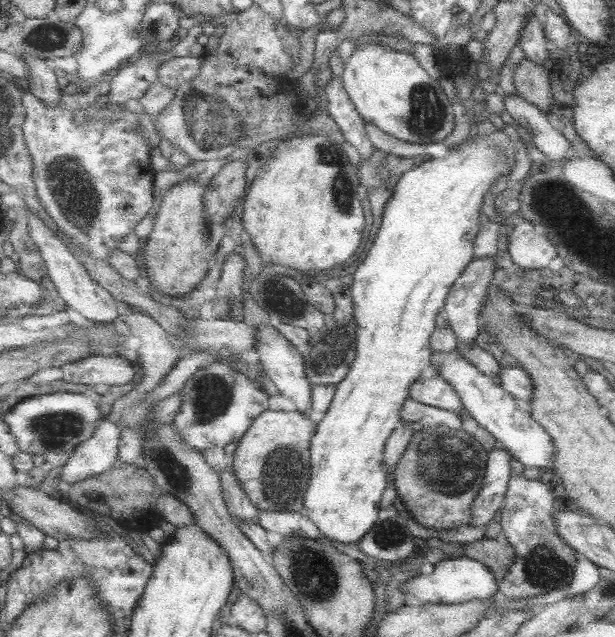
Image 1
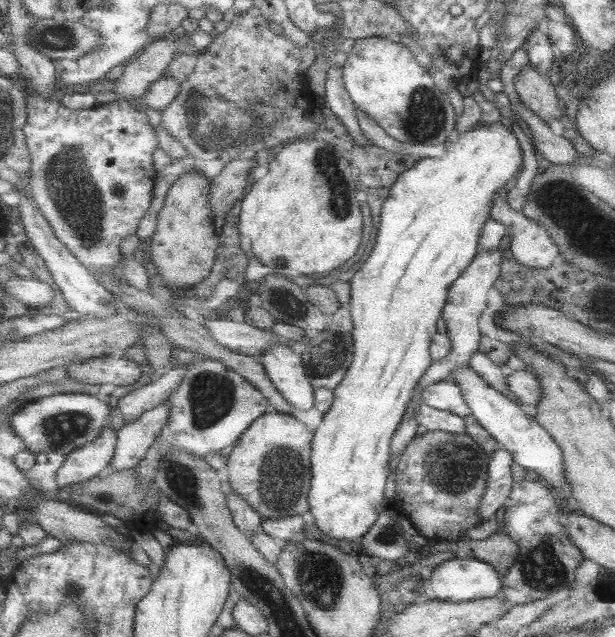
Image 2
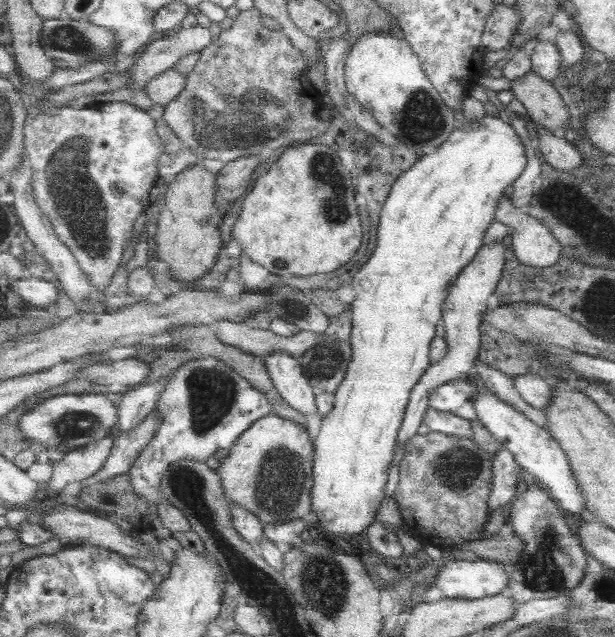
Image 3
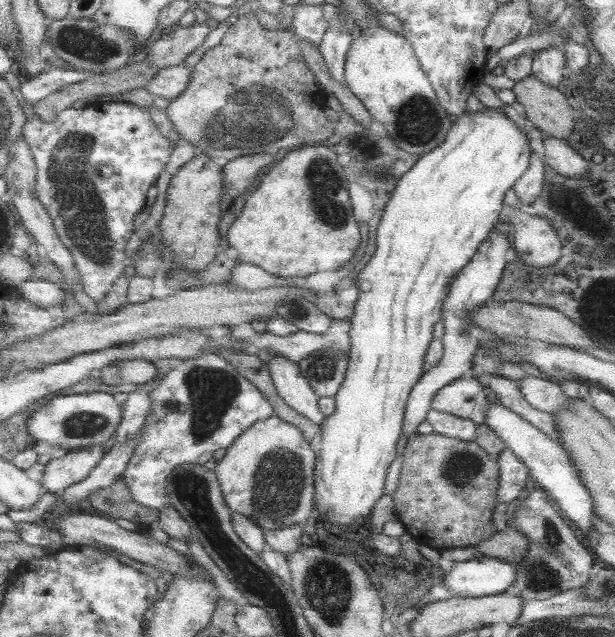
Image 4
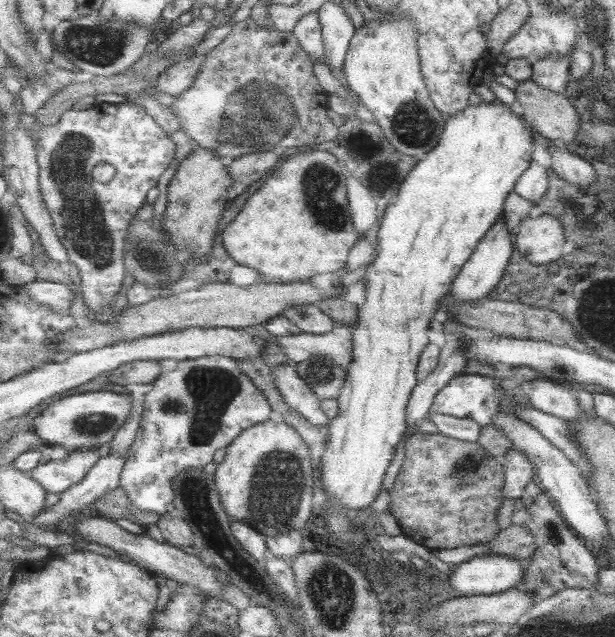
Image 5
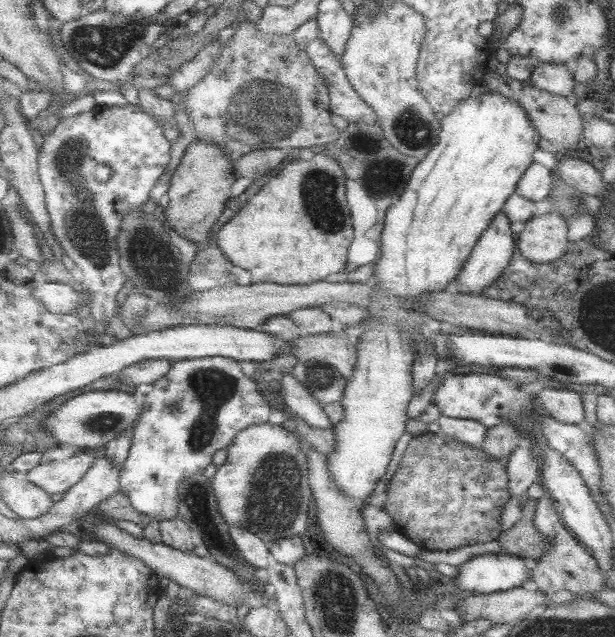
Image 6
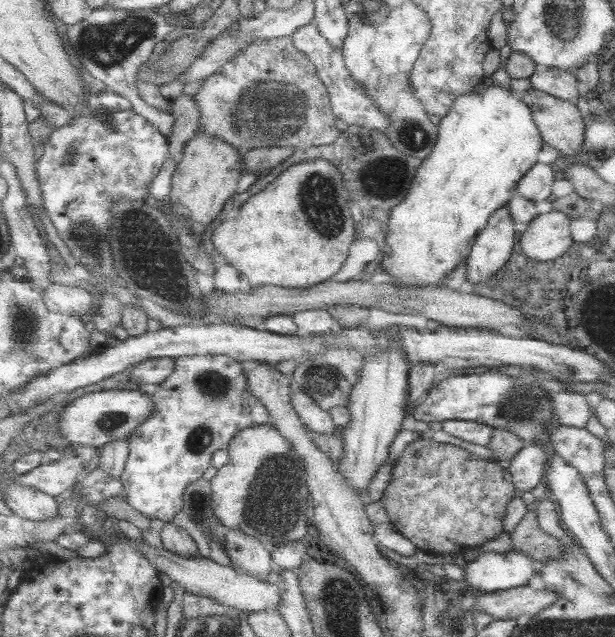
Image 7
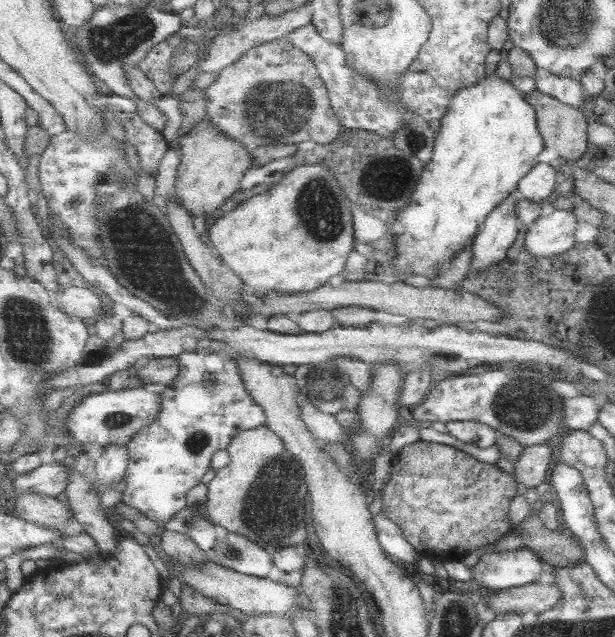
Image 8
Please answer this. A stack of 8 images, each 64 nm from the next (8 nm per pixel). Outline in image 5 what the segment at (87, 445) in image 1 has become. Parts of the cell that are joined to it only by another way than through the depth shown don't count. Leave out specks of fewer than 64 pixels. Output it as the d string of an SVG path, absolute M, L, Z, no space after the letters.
M97 448L89 450L89 452L75 452L59 462L47 462L41 464L33 470L33 478L37 482L41 482L51 494L65 494L67 490L71 490L75 484L83 482L87 478L87 474L95 468L95 464L101 460L101 454L97 452Z

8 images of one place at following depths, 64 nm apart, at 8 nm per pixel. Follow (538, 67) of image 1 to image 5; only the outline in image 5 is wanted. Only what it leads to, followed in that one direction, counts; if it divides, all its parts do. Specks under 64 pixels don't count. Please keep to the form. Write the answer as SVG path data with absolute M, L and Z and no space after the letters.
M533 78L527 80L527 82L521 82L515 90L515 98L517 102L525 108L525 122L527 124L533 124L533 128L537 132L541 132L543 136L547 136L553 144L567 144L567 142L573 142L575 136L579 134L579 126L581 126L581 118L575 110L575 106L565 98L565 94L559 94L559 92L553 92L549 88L543 88L539 86Z

